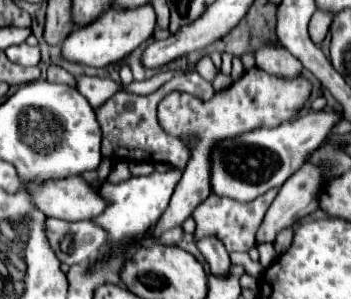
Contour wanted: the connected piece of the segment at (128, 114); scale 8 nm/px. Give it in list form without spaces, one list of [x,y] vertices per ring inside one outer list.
[[[196,71],[172,77],[158,91],[154,91],[152,95],[146,95],[146,97],[118,91],[104,105],[100,105],[96,109],[96,119],[102,129],[102,157],[104,159],[126,159],[126,161],[146,161],[146,163],[170,163],[178,169],[184,169],[190,161],[190,145],[184,139],[170,135],[158,123],[158,117],[156,117],[158,103],[172,91],[184,91],[202,101],[210,101],[214,95],[214,87],[210,83],[206,83]]]

